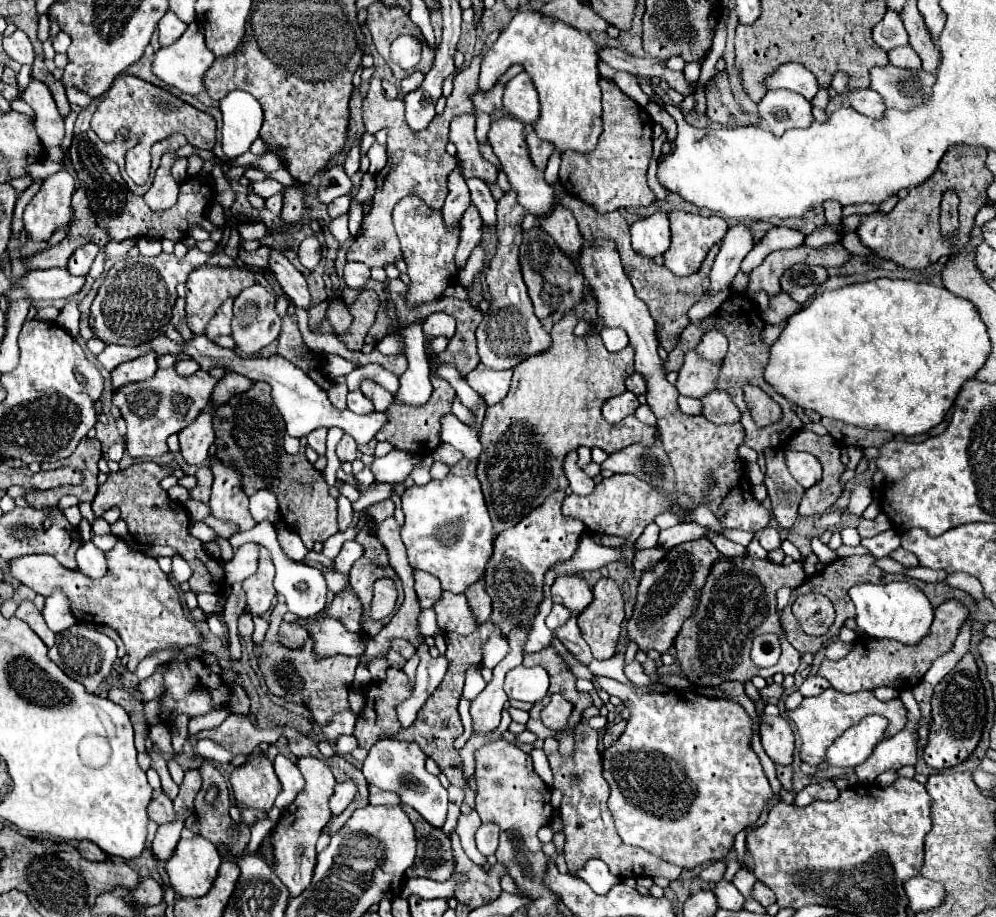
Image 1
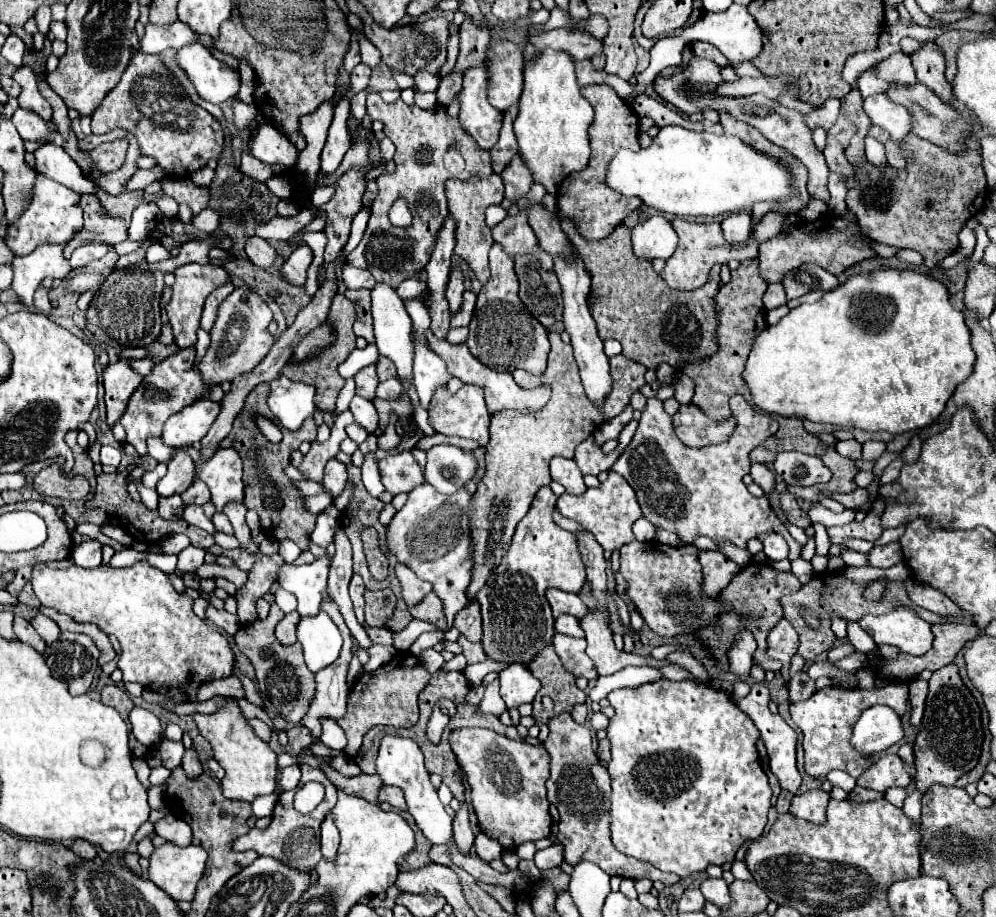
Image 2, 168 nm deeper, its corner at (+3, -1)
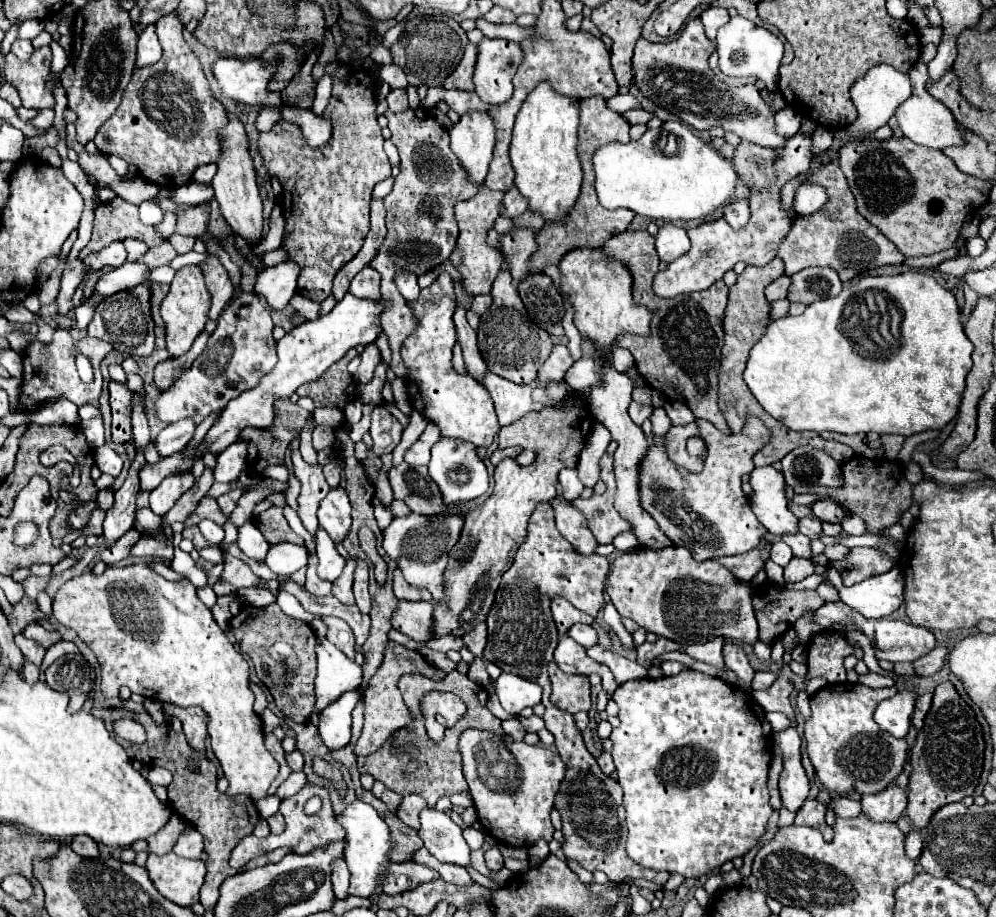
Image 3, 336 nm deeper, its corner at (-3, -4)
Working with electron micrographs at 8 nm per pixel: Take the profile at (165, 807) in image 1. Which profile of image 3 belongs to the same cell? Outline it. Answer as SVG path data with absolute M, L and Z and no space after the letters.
M186 830L180 834L174 852L182 858L200 858L204 852L204 842L202 842L202 834L198 834L196 830Z

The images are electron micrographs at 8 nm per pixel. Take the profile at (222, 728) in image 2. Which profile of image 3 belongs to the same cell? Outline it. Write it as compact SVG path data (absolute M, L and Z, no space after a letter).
M140 562L140 564L132 564L132 566L112 566L108 568L104 574L94 574L94 572L84 572L72 580L68 580L66 584L62 584L54 596L54 618L72 628L82 642L86 642L92 652L98 656L98 662L100 662L100 668L102 668L102 678L100 678L100 690L106 698L118 698L118 690L120 686L128 686L132 692L136 694L142 694L150 700L160 700L160 702L170 702L170 704L176 704L176 706L200 706L206 716L208 716L208 734L210 734L210 744L212 744L212 750L216 754L216 758L220 760L222 764L222 770L224 770L224 776L228 778L230 786L226 790L226 796L238 796L238 794L246 794L250 796L252 800L258 800L258 798L266 798L268 796L268 788L270 784L274 782L274 778L278 776L278 762L274 760L274 756L266 750L264 746L264 730L262 730L262 718L258 714L254 714L252 710L252 704L254 704L254 694L248 686L248 664L244 660L244 656L234 648L234 644L228 640L226 632L216 624L212 612L198 600L196 596L196 588L184 580L184 582L170 582L166 578L162 578L160 574L156 574L154 570L148 568L148 564Z

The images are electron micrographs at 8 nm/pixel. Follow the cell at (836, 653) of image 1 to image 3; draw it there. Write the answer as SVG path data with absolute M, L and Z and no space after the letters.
M826 630L808 646L808 678L824 676L830 684L846 682L844 656L852 654L854 646L838 632Z

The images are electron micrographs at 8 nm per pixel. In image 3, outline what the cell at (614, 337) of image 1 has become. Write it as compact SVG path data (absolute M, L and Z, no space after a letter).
M614 348L614 350L612 350L612 364L614 364L616 370L626 372L626 370L634 364L634 358L632 358L632 354L630 354L628 350L624 350L624 348Z

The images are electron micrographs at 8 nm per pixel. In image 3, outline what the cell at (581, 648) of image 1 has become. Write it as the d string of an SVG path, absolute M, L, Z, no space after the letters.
M562 636L558 642L558 648L554 652L554 660L558 664L558 668L566 674L598 674L602 678L602 688L604 690L616 690L618 684L612 676L612 672L604 666L594 662L592 658L588 658L586 648L582 648L576 640L572 640L570 636Z

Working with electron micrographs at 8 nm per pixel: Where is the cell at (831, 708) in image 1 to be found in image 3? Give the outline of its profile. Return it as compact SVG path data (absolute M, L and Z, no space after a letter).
M828 684L810 696L810 718L804 720L804 740L810 762L824 788L842 794L856 790L876 794L884 790L902 772L908 746L878 746L878 724L872 720L876 706L884 698L898 694L898 688L874 690L860 684Z

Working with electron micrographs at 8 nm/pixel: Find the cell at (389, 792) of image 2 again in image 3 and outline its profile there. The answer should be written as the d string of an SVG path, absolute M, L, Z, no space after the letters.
M408 794L402 798L398 810L396 810L396 816L410 828L420 828L420 820L418 820L418 814L420 810L426 808L426 802L424 798L420 798L418 794Z

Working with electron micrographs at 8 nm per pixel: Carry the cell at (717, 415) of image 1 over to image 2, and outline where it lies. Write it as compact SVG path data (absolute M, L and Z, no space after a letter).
M682 405L678 413L672 417L674 433L686 447L706 447L712 443L726 441L734 431L734 419L726 419L724 423L714 423L708 419L696 405Z

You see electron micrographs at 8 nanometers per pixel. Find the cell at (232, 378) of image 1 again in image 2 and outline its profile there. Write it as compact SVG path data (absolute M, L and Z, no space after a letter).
M210 399L206 401L196 401L164 423L162 431L162 443L168 447L184 447L200 441L210 425L214 423L216 415L220 413L220 405L212 403Z

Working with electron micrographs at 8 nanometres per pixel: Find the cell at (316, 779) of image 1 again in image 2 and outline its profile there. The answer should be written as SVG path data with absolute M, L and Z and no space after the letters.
M301 765L301 779L298 788L310 781L316 781L322 783L326 787L326 797L324 801L310 813L310 815L302 815L294 809L292 805L292 799L294 799L294 791L284 791L280 793L278 797L278 803L274 807L274 813L272 813L272 823L268 829L250 829L246 835L238 837L234 841L234 851L248 851L248 849L254 849L258 855L270 855L270 857L276 857L280 859L282 863L290 865L290 867L296 867L296 869L302 869L302 871L310 871L312 867L316 867L316 863L322 859L322 853L320 853L320 823L324 821L324 817L328 815L328 809L332 809L332 805L336 803L336 787L330 783L330 779L320 771L320 769L314 769L314 767L308 767L308 765Z

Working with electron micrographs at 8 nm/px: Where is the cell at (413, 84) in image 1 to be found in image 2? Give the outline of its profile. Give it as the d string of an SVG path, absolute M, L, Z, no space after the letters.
M418 71L414 75L414 81L416 81L416 87L418 91L436 91L438 85L440 85L440 75L430 75L428 71Z

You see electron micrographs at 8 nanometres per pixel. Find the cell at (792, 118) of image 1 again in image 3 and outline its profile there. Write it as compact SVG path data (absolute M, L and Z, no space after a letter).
M700 18L690 20L682 36L672 42L654 44L640 38L634 48L634 82L640 86L646 98L674 112L686 124L698 130L720 126L724 130L732 130L740 138L754 142L758 146L784 148L786 138L776 132L774 112L768 108L768 104L764 102L756 86L746 84L746 86L734 88L712 74L708 66L708 56L714 50L716 46L708 42L704 36L704 26Z

